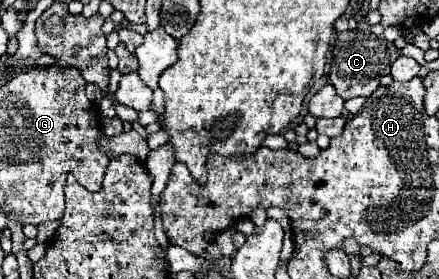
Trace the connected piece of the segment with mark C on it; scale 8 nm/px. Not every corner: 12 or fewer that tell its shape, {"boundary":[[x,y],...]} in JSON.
{"boundary":[[362,29],[338,33],[330,83],[368,97],[400,51]]}

